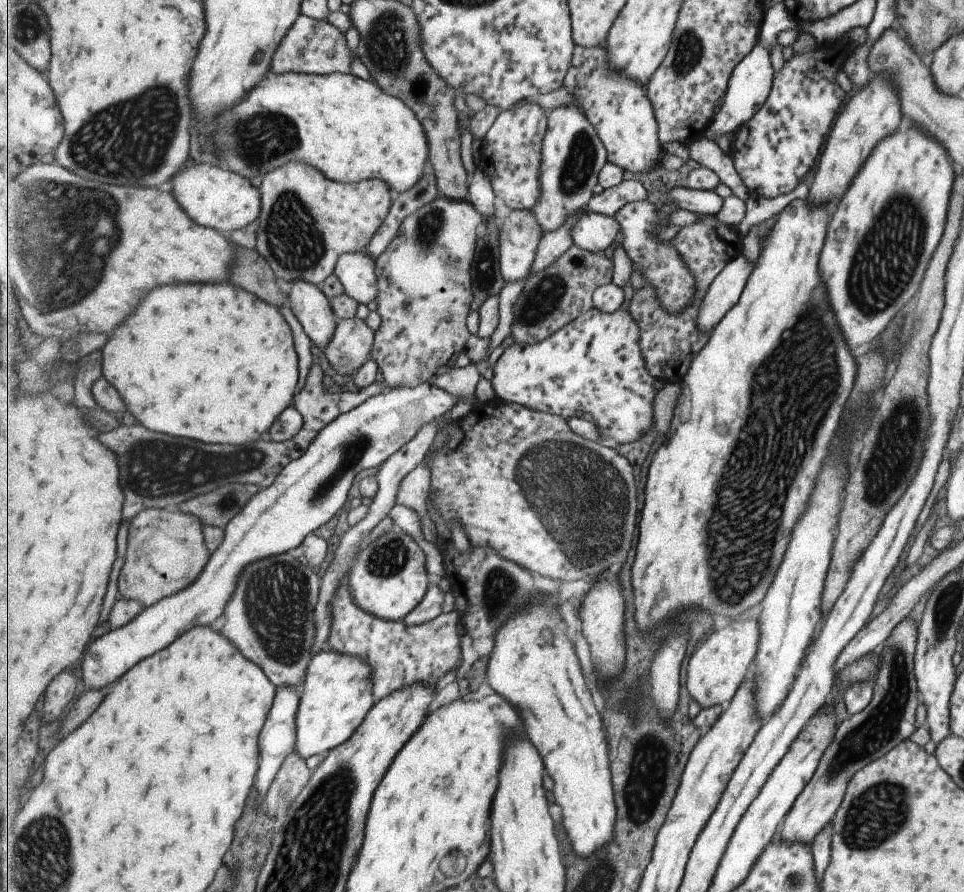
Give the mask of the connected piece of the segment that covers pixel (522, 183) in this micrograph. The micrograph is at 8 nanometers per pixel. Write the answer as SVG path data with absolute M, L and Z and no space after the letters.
M524 101L502 111L483 139L479 168L489 176L496 196L512 210L533 209L544 194L541 171L548 112L538 102Z

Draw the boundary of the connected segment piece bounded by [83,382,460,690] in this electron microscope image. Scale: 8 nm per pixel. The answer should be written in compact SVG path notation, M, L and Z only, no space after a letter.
M429 382L416 387L390 388L338 416L318 434L301 458L290 462L277 480L259 491L226 526L224 541L191 587L160 600L153 608L147 607L123 628L95 638L83 656L83 680L87 688L101 690L113 684L139 660L167 648L195 626L216 626L250 565L300 549L309 533L327 524L345 508L349 490L356 488L353 480L361 470L384 464L411 442L425 424L443 418L459 401L458 397Z

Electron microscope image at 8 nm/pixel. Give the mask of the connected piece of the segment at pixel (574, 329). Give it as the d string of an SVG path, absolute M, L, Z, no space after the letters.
M595 307L541 343L527 346L514 343L507 347L497 360L489 381L495 397L504 401L567 420L577 414L588 416L599 426L600 437L605 439L605 443L611 440L611 445L633 442L637 438L643 438L649 430L653 430L651 426L654 426L655 422L653 414L658 392L656 377L649 372L646 365L641 327L624 307L612 313L603 312Z

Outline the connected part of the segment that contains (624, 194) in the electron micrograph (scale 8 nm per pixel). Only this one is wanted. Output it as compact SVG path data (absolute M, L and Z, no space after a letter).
M631 177L595 195L581 211L595 211L615 217L625 205L645 201L646 198L647 188L641 184L641 179Z

